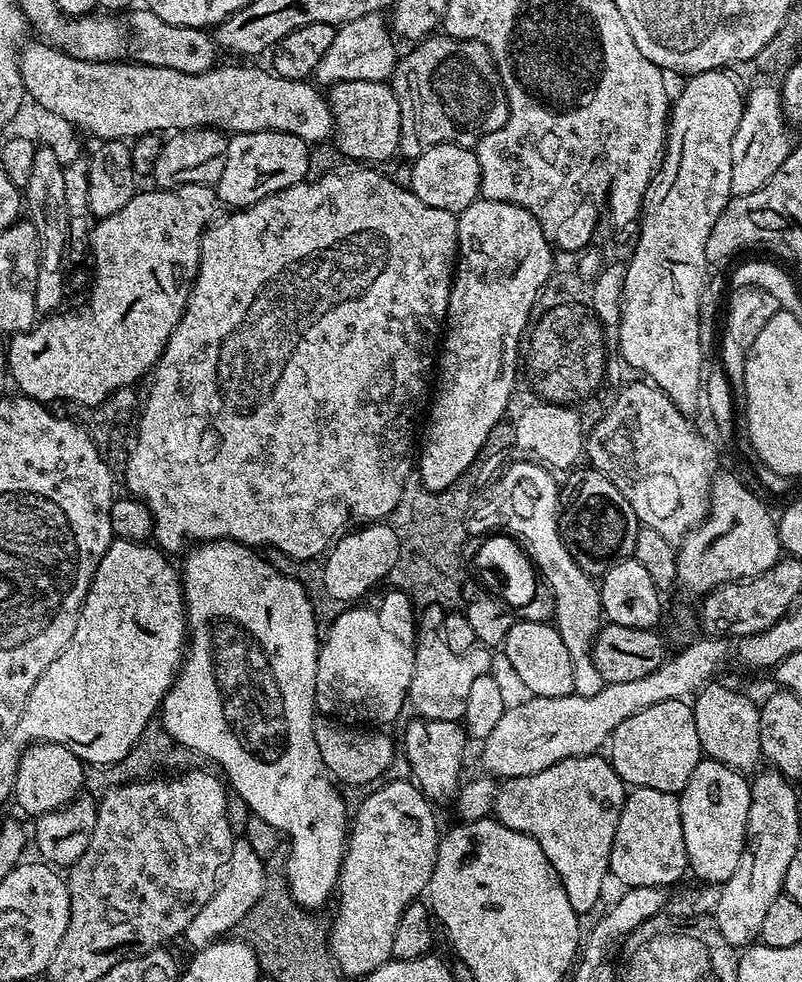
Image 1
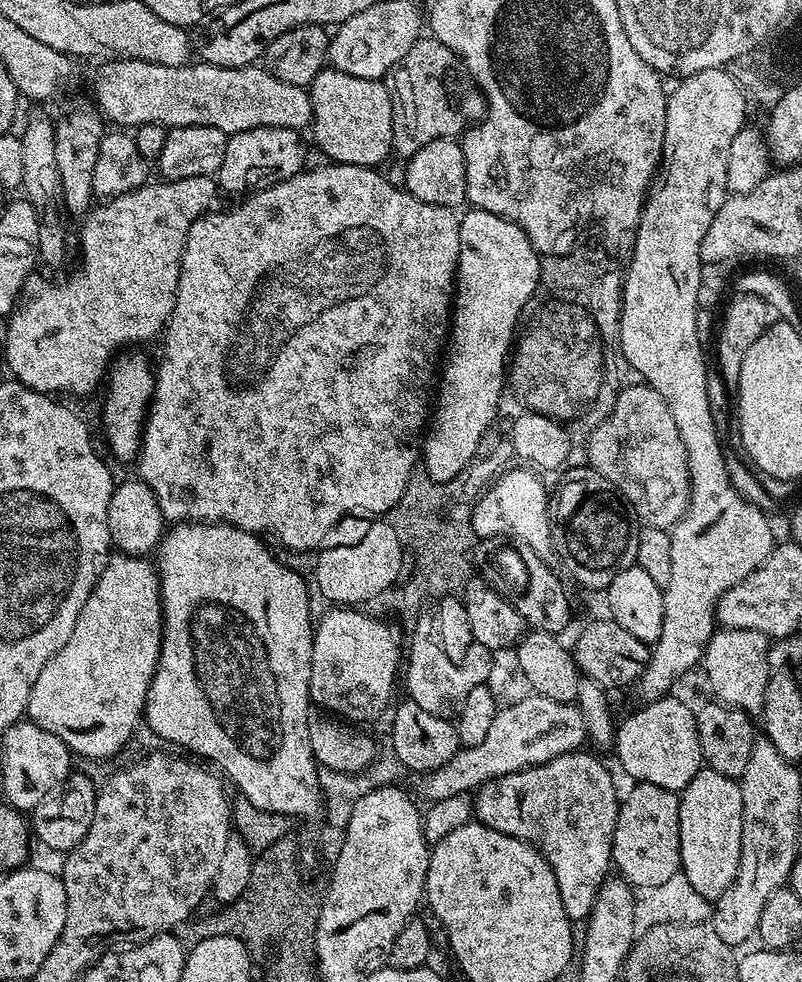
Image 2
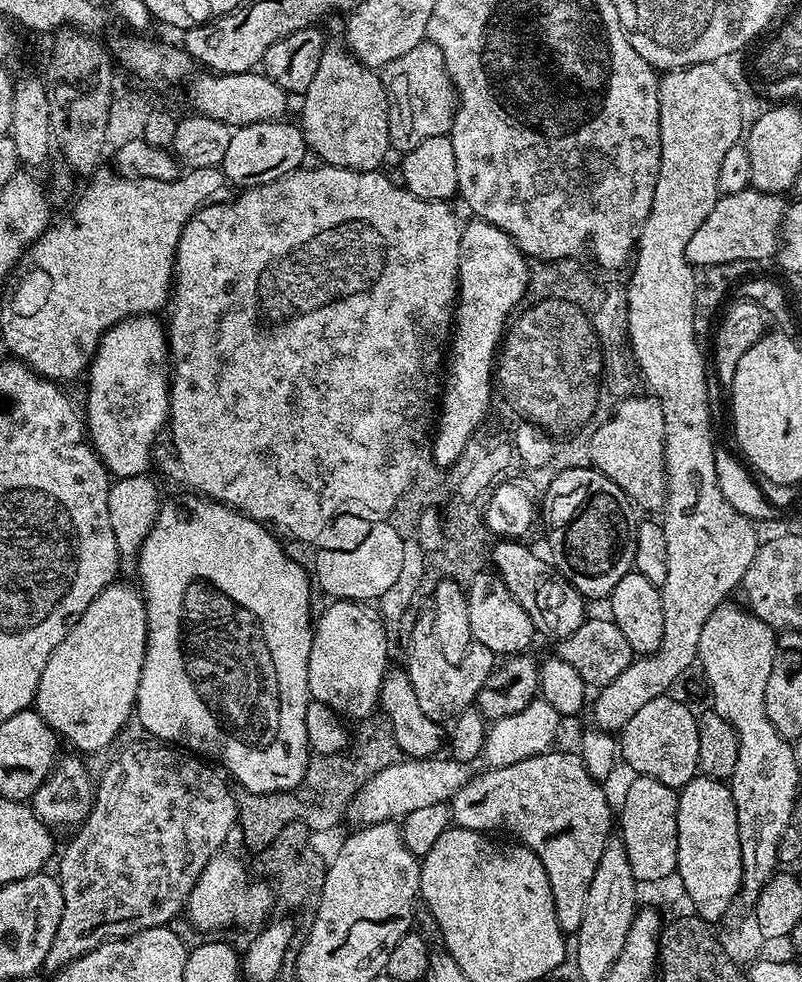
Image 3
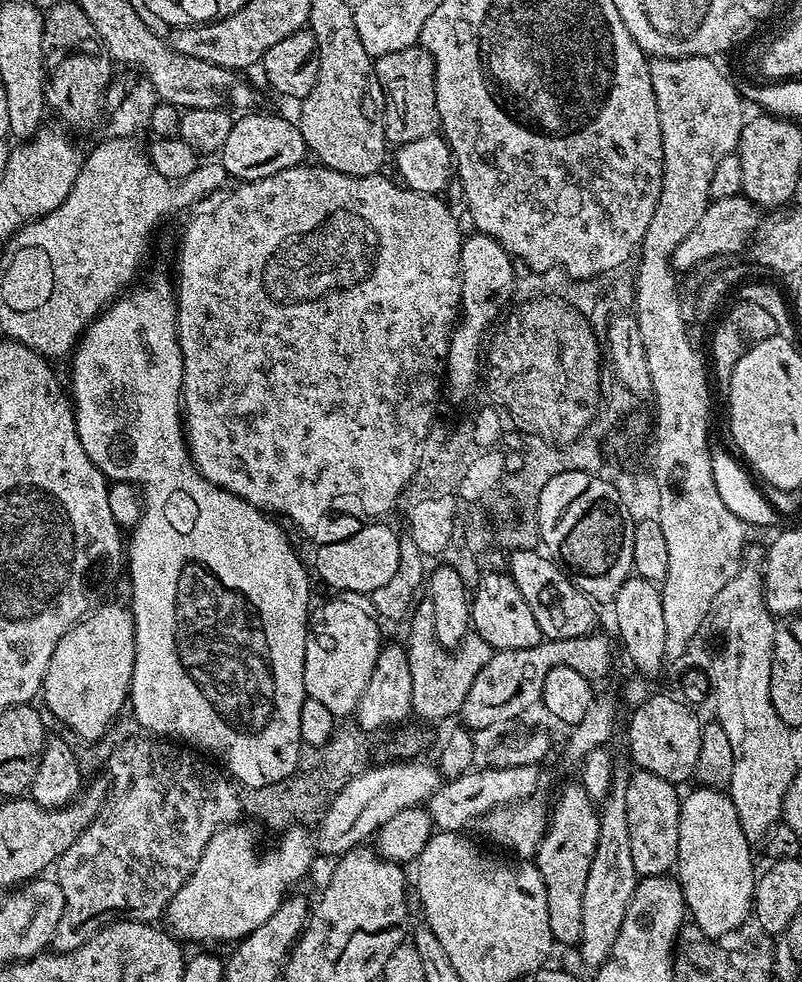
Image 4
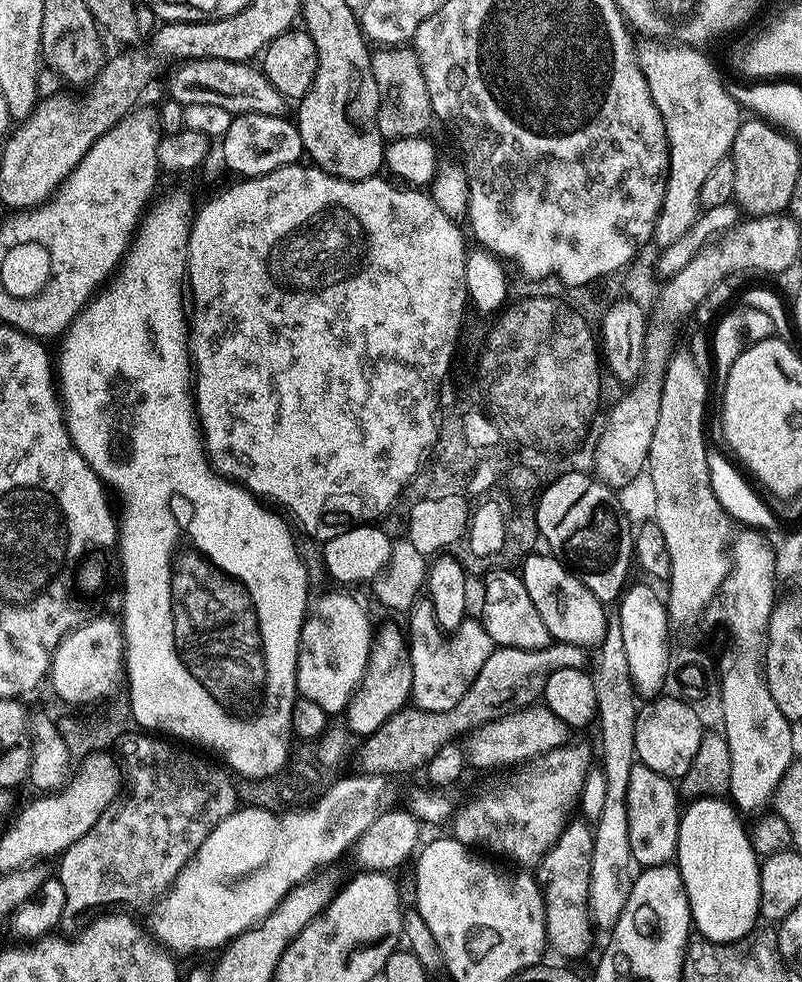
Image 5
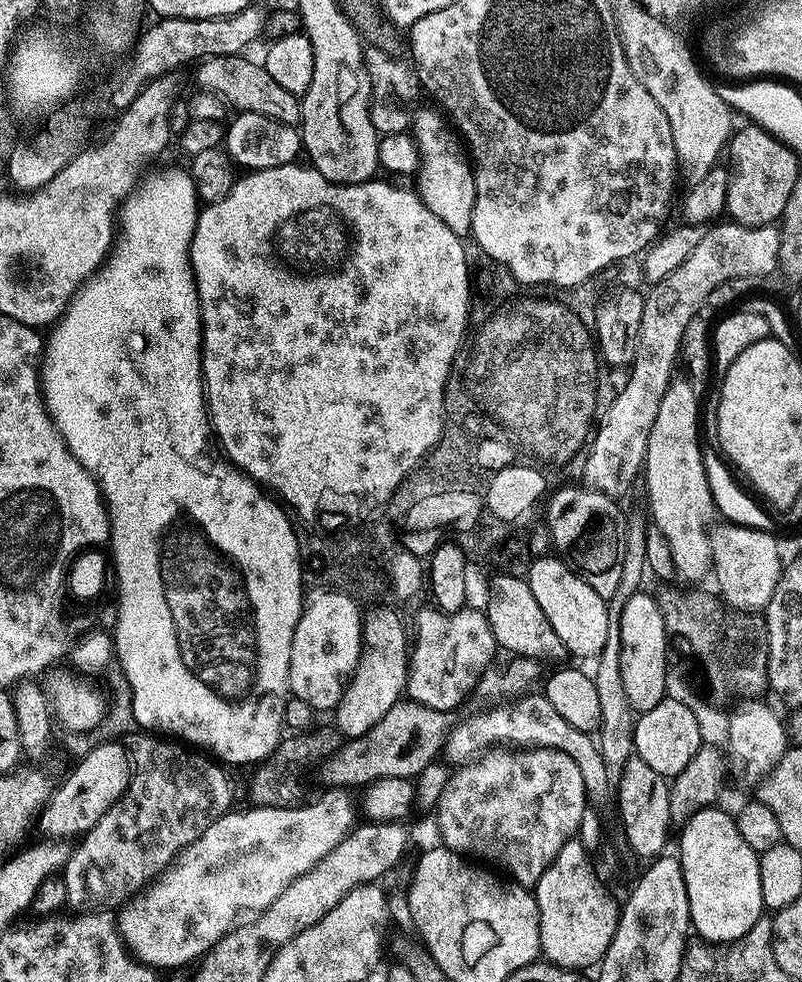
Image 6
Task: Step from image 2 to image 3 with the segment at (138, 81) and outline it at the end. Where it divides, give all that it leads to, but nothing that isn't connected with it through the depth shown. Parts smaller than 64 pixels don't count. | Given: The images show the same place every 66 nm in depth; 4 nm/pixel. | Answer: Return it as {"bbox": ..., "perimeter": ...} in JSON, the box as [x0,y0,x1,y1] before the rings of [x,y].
{"bbox":[187,71,289,126],"perimeter":[[[263,71],[200,75],[193,75],[187,85],[189,86],[188,100],[192,103],[193,113],[209,116],[229,126],[239,126],[279,120],[288,108],[289,93],[284,92],[282,86],[278,86],[270,77],[264,75]]]}

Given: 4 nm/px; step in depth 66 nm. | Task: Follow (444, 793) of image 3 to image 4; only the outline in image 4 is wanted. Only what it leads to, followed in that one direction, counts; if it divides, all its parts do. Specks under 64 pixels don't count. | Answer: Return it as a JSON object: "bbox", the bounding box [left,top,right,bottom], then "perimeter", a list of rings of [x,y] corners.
{"bbox":[320,762,442,854],"perimeter":[[[388,762],[382,768],[369,766],[333,797],[330,807],[323,813],[324,821],[320,824],[320,836],[324,844],[335,854],[351,852],[363,845],[364,839],[375,837],[376,832],[398,810],[415,808],[423,805],[440,789],[442,777],[437,765],[416,764],[420,762]]]}

